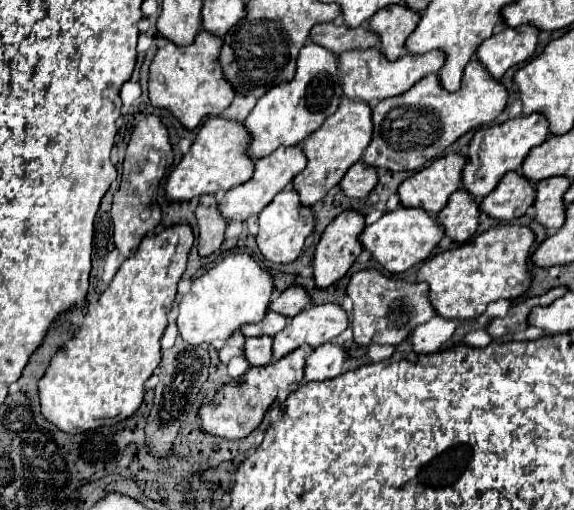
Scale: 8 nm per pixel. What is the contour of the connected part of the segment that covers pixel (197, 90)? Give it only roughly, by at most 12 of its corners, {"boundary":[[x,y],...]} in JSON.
{"boundary":[[201,30],[167,42],[149,100],[187,130],[235,98],[217,66],[223,40]]}

